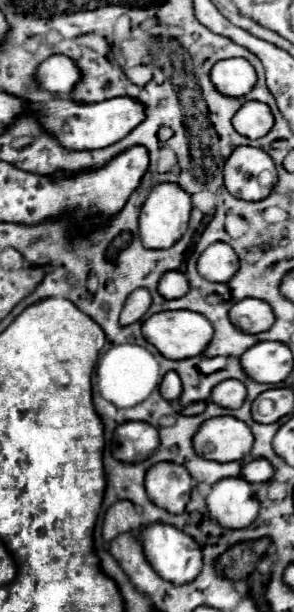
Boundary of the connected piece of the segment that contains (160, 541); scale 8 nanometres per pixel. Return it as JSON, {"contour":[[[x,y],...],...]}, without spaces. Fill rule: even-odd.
{"contour":[[[151,524],[151,526],[145,526],[137,532],[141,544],[143,544],[143,550],[145,550],[145,556],[149,560],[149,564],[153,566],[153,570],[167,582],[173,582],[173,584],[187,584],[191,580],[195,580],[201,572],[201,566],[203,566],[203,556],[201,556],[201,546],[185,532],[177,530],[175,526],[169,526],[169,524]]]}

